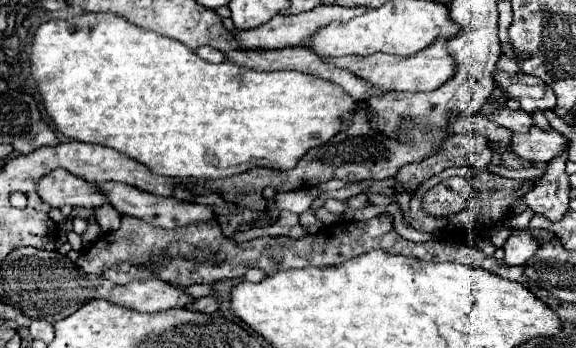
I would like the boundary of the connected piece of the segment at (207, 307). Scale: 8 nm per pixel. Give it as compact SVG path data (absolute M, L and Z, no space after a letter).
M209 296L209 298L199 298L197 302L193 302L191 304L191 310L205 312L205 314L213 314L213 312L219 312L221 306L219 306L219 300L215 296Z

